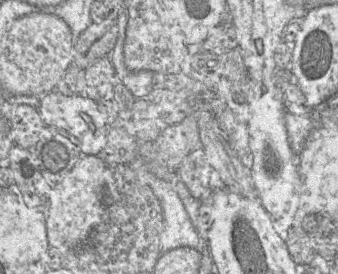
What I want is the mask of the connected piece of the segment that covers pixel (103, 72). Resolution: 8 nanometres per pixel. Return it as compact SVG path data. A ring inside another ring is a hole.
M104 56L85 70L86 88L84 96L94 100L110 100L114 86L118 81L117 74L109 56Z

